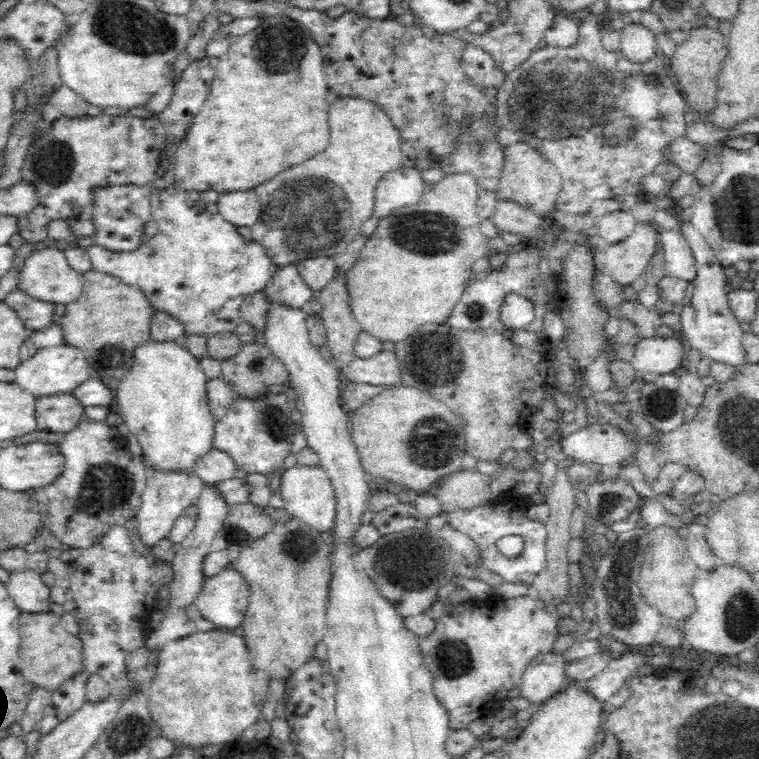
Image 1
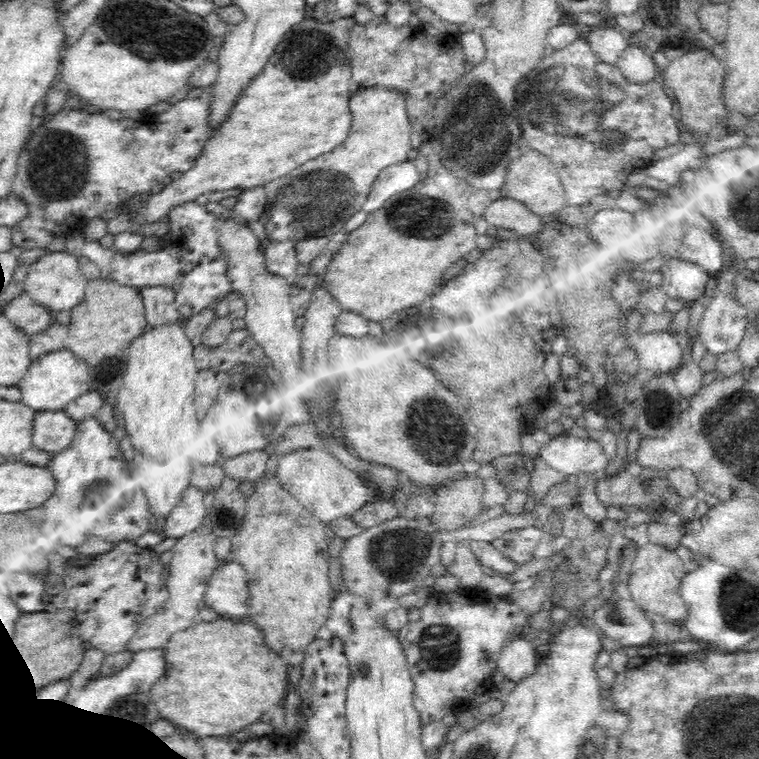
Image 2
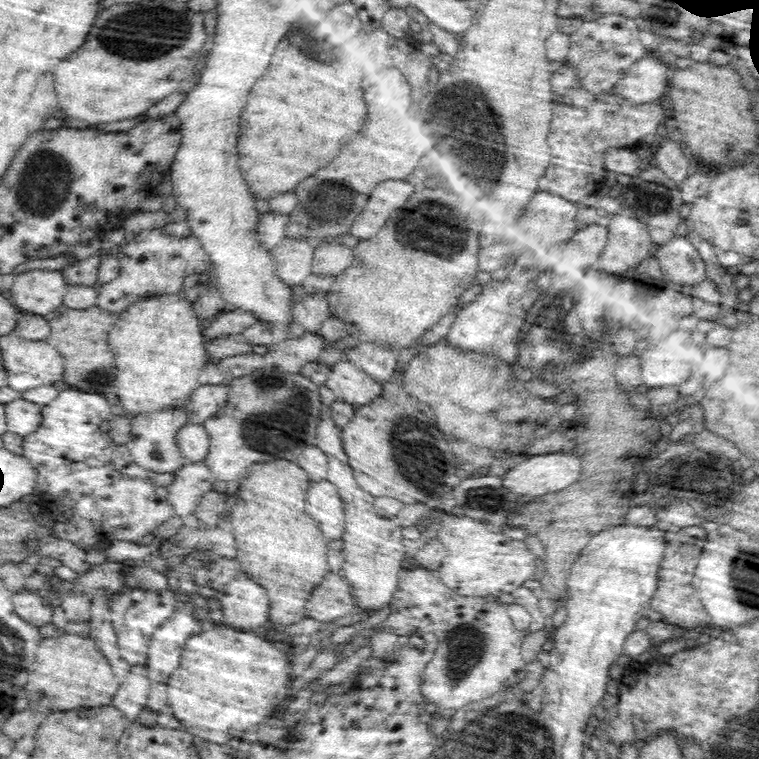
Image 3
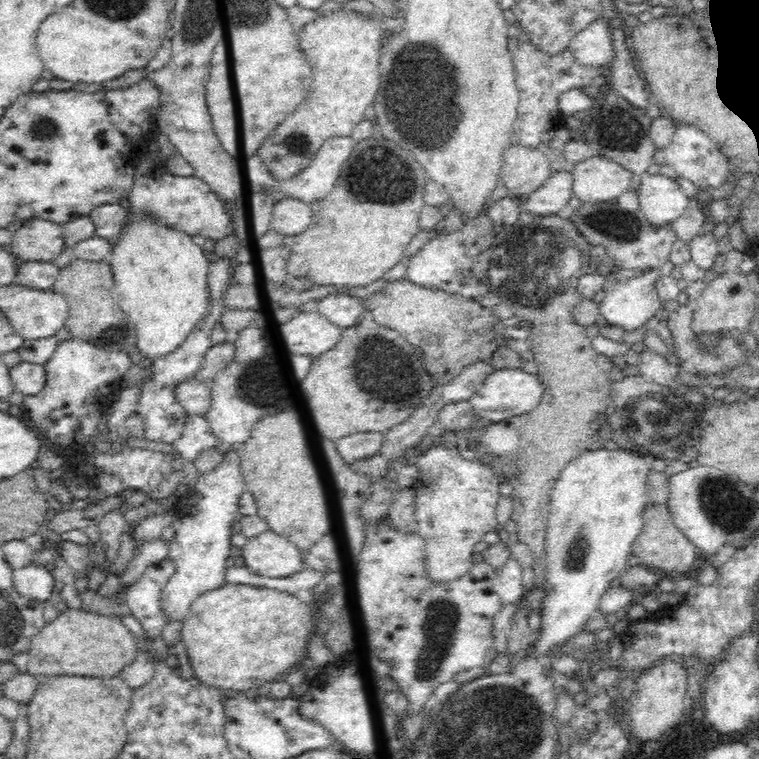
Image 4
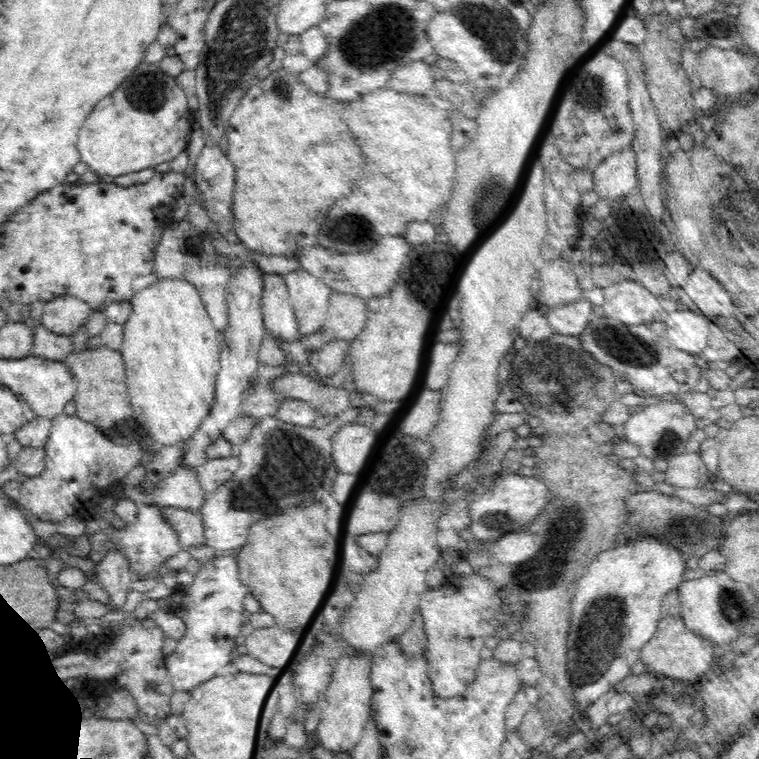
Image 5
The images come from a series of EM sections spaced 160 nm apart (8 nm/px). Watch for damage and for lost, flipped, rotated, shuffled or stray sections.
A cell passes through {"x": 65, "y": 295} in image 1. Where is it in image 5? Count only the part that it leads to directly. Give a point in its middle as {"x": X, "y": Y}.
{"x": 65, "y": 314}

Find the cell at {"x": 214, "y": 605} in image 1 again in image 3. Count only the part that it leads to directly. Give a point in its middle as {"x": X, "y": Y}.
{"x": 245, "y": 604}

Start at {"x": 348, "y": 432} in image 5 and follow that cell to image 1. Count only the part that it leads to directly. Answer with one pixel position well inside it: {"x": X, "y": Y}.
{"x": 382, "y": 370}

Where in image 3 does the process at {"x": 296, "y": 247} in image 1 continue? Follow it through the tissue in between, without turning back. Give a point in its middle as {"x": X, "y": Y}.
{"x": 396, "y": 136}

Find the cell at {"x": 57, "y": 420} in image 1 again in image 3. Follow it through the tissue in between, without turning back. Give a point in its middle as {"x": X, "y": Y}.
{"x": 23, "y": 418}

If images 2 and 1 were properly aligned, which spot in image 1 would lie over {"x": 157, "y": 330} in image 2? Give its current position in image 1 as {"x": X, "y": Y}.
{"x": 162, "y": 332}

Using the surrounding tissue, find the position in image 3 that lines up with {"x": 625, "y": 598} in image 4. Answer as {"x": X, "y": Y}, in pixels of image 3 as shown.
{"x": 636, "y": 650}

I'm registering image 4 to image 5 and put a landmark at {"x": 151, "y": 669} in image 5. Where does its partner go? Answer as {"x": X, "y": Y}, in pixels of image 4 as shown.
{"x": 149, "y": 576}

